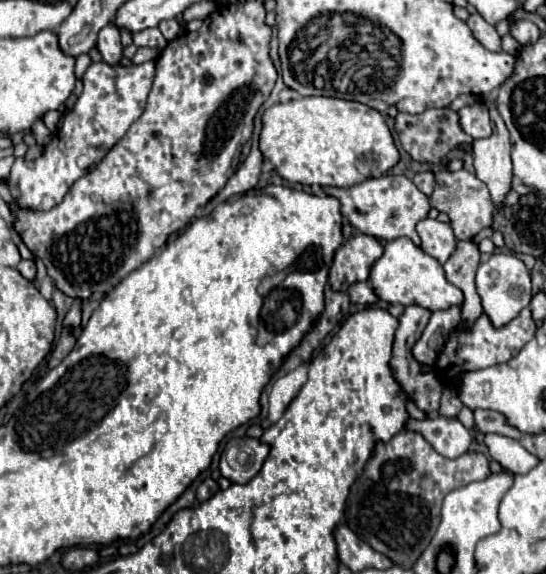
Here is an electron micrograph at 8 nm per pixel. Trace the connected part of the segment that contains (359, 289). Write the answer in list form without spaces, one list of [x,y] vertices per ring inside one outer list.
[[[357,281],[357,283],[349,285],[347,295],[353,303],[359,303],[359,305],[373,305],[377,301],[377,295],[367,281]]]

